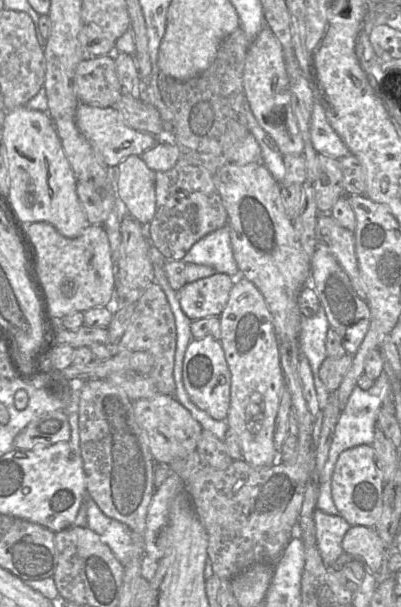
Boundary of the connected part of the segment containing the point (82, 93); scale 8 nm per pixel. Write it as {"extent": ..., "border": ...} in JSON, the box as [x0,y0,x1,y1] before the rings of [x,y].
{"extent":[73,55,122,107],"border":[[[112,55],[82,60],[73,76],[78,100],[95,107],[112,107],[122,94]]]}

